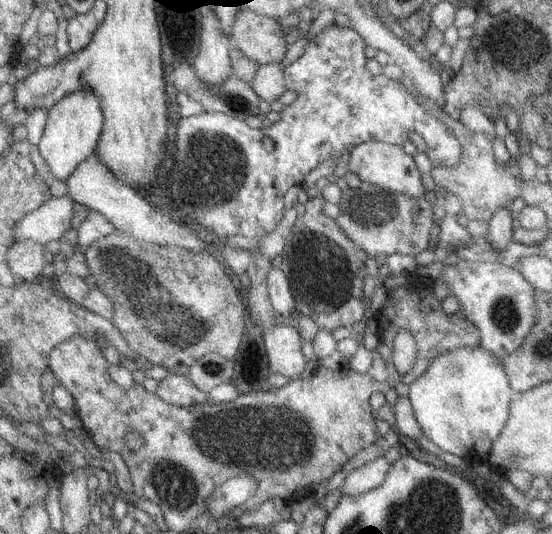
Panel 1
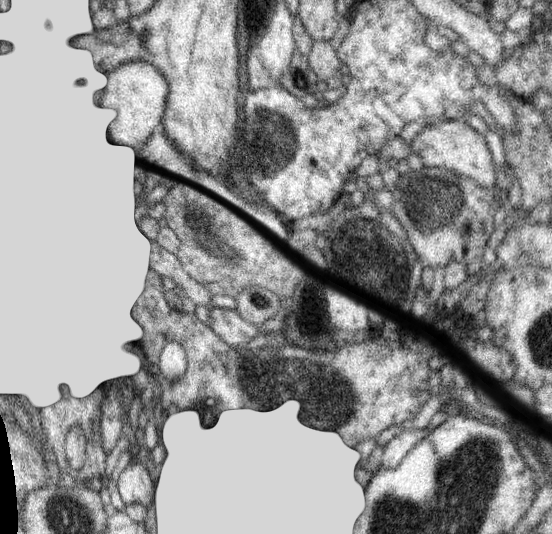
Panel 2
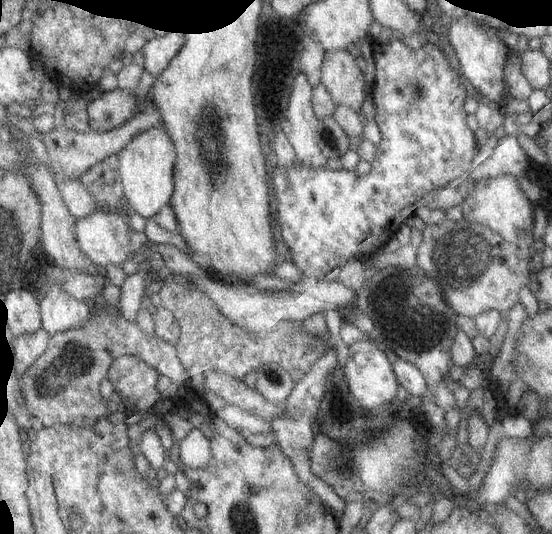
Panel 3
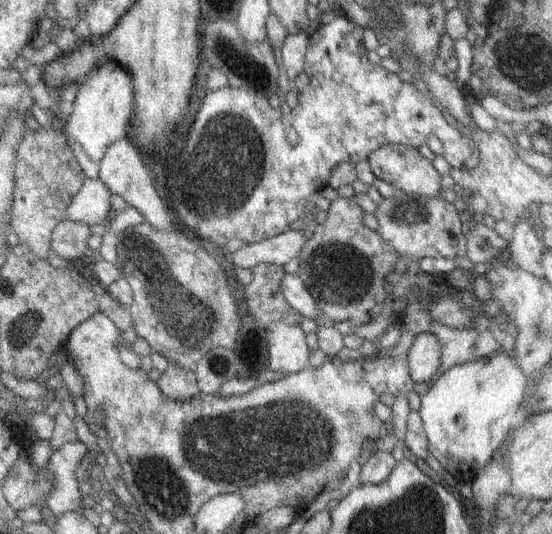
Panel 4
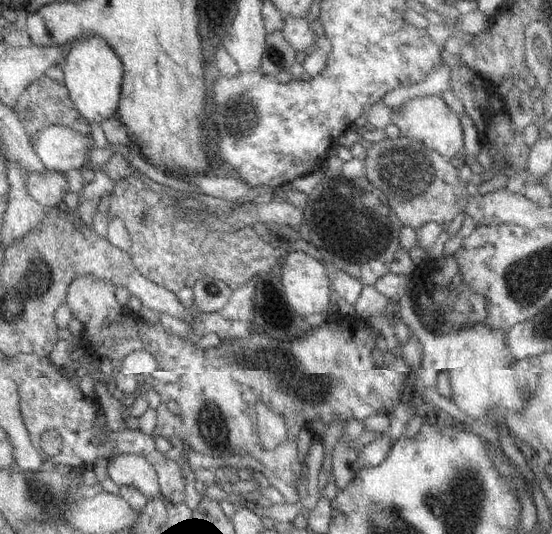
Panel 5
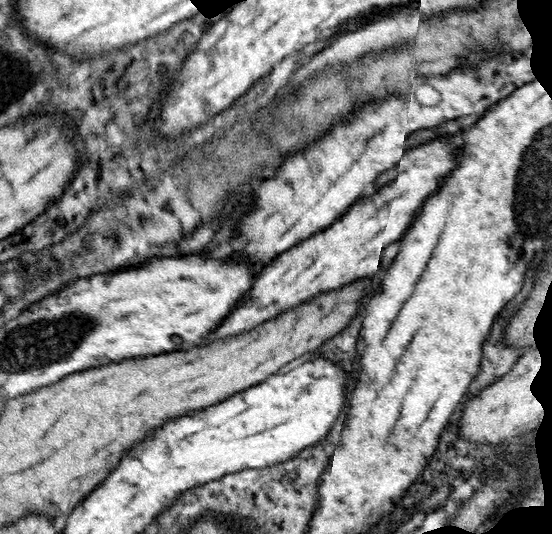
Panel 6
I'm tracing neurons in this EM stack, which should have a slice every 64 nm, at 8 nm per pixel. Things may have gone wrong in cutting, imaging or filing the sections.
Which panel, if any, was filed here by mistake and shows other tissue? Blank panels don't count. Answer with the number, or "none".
6

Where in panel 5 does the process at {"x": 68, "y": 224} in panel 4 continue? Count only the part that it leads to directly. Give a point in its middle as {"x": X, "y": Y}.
{"x": 48, "y": 190}

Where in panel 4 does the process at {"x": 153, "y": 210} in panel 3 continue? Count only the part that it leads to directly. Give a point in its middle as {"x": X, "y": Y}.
{"x": 102, "y": 115}

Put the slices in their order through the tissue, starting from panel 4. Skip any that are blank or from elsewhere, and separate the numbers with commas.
4, 1, 2, 5, 3

